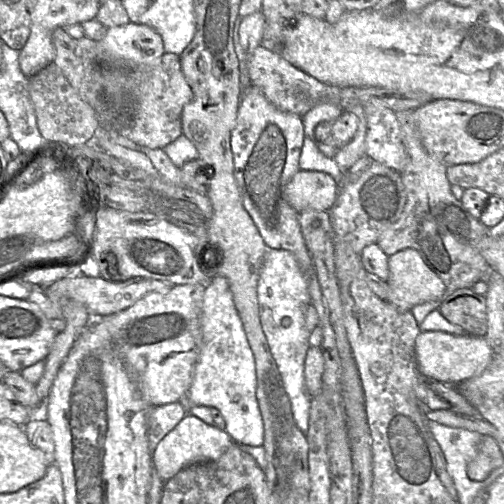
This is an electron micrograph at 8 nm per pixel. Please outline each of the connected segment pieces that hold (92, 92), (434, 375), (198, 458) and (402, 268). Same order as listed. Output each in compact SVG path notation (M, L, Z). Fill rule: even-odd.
M56 28L52 32L52 43L55 48L54 64L61 69L81 99L99 114L102 122L117 122L124 126L108 131L114 131L136 146L147 149L163 149L182 135L181 114L183 107L192 99L192 92L182 73L179 55L164 53L154 65L108 65L97 60L98 41L86 37L73 39L63 28Z
M422 331L415 342L415 356L423 377L443 384L459 384L478 376L491 363L494 350L486 337L453 335L443 331Z
M187 414L157 445L153 452L153 466L159 477L166 482L190 464L217 460L232 444L233 440L225 430L207 425Z
M414 249L394 253L388 260L387 283L391 294L386 300L403 311L443 297L445 285Z

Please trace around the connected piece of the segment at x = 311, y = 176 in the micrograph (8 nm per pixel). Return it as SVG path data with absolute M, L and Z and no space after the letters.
M313 170L298 171L282 191L283 199L299 214L306 210L329 211L337 194L334 179Z

